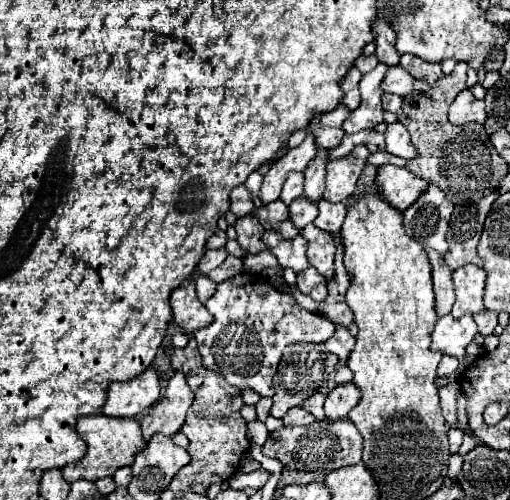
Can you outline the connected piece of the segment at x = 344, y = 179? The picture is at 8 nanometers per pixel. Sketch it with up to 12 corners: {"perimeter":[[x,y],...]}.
{"perimeter":[[358,145],[328,163],[326,201],[346,201],[372,151]]}

